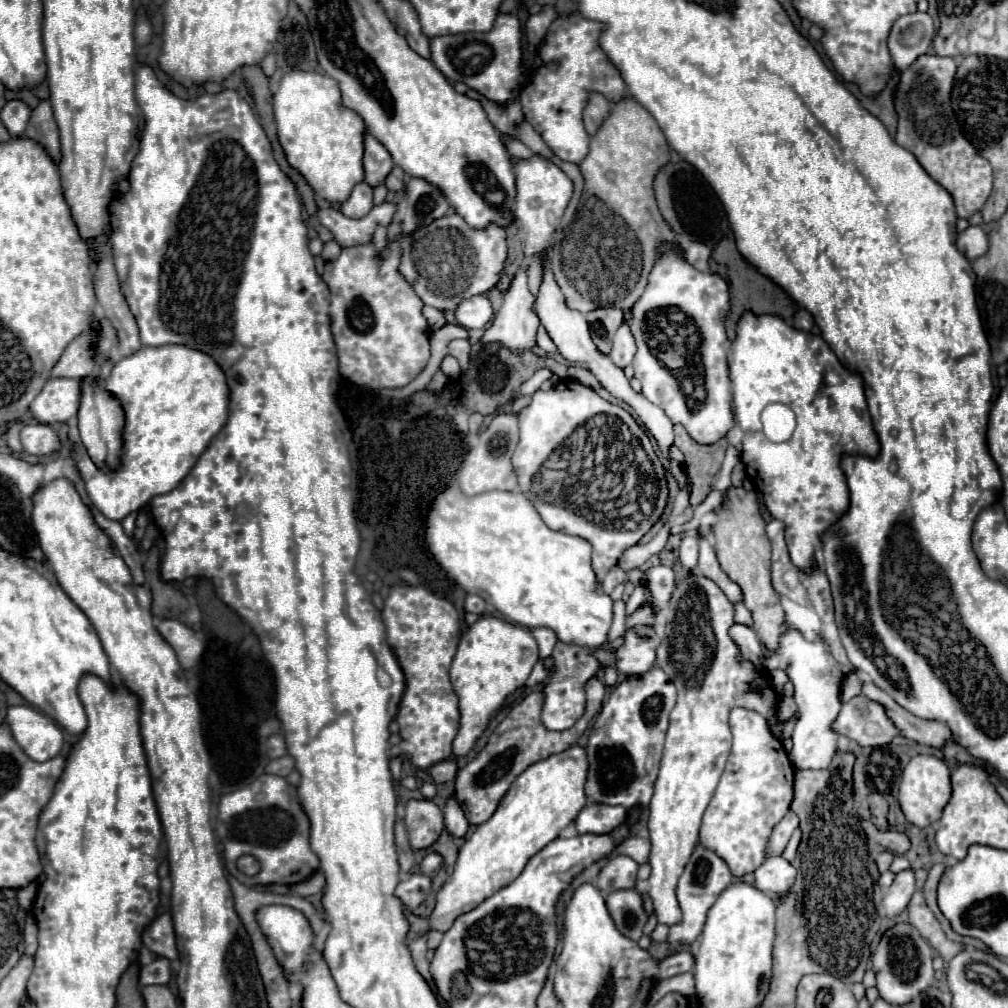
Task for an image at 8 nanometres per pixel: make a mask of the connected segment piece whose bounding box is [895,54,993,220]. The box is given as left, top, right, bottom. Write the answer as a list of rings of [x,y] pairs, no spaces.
[[[925,54],[909,70],[901,72],[901,82],[899,82],[897,94],[895,94],[895,110],[899,114],[899,126],[897,126],[895,142],[915,154],[917,162],[925,168],[925,172],[951,194],[955,208],[957,208],[957,216],[969,220],[975,212],[979,212],[983,208],[983,204],[987,202],[987,198],[991,194],[993,170],[991,170],[991,164],[985,158],[981,158],[977,154],[977,150],[973,148],[973,144],[961,134],[959,124],[953,118],[949,94],[951,94],[955,70],[957,70],[957,64],[955,64],[953,58],[941,58],[941,56]]]

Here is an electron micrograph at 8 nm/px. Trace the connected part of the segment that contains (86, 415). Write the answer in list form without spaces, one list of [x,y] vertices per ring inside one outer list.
[[[91,378],[91,382],[83,386],[83,396],[79,406],[79,432],[81,432],[81,442],[87,448],[89,456],[101,468],[111,468],[119,462],[121,444],[123,444],[123,424],[125,424],[125,416],[121,404],[109,392],[105,392],[95,378]]]

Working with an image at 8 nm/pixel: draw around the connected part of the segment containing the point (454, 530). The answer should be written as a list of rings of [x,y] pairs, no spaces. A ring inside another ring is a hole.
[[[447,488],[433,502],[425,542],[441,568],[465,592],[481,596],[511,622],[551,628],[561,642],[591,652],[607,642],[613,600],[597,582],[589,542],[545,526],[521,492],[493,490],[469,498],[461,490]]]

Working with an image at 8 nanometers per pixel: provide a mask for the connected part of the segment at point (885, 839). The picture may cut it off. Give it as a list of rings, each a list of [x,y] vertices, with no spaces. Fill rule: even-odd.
[[[863,822],[863,830],[865,830],[865,834],[871,842],[881,844],[881,846],[885,846],[887,850],[891,850],[895,854],[903,854],[903,852],[909,850],[909,838],[905,834],[899,834],[897,830],[879,832],[871,822]]]

